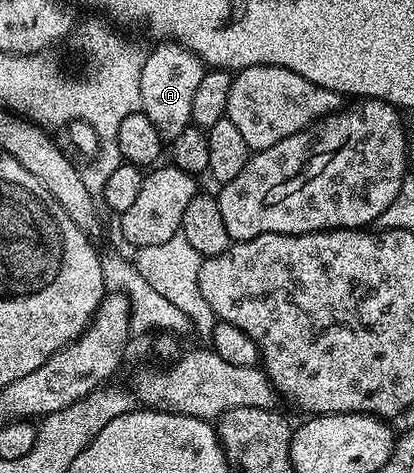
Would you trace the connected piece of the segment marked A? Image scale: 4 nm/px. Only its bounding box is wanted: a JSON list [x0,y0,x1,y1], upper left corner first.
[141,40,205,140]

